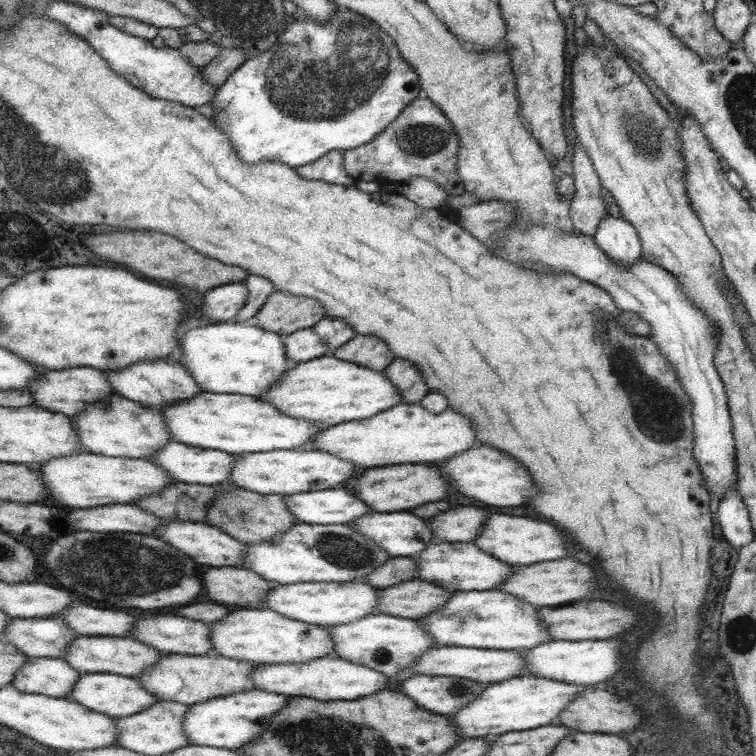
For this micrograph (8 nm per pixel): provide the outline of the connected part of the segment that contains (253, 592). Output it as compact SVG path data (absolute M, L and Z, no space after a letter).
M240 566L200 567L199 574L203 588L207 588L206 600L213 600L217 604L237 604L243 609L263 608L259 599L263 599L263 595L267 595L267 591L274 586L258 573Z

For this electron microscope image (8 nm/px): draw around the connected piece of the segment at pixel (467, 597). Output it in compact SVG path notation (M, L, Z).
M498 589L454 592L443 607L418 622L438 641L438 646L521 651L551 640L550 630L539 617L538 605Z

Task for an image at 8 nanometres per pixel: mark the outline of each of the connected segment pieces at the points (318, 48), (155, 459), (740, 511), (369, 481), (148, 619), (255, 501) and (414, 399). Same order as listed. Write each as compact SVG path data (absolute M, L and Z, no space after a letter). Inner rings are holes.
M336 7L335 12L329 16L329 20L325 24L315 24L307 16L299 14L298 17L292 17L287 22L287 31L279 36L278 42L269 51L256 57L248 56L246 62L243 62L242 66L229 75L225 82L218 87L215 98L209 102L211 108L213 108L212 120L214 124L230 138L235 153L247 164L257 164L261 160L267 160L267 162L277 160L281 164L287 164L294 168L313 163L314 160L321 158L326 152L354 149L369 143L371 139L378 138L378 135L382 134L383 130L391 122L394 122L403 110L406 110L407 104L415 102L415 99L421 95L422 86L418 80L418 73L411 68L411 64L407 60L403 60L395 42L376 25L374 21L367 20L365 16L361 16L361 14L345 7Z
M171 440L171 442L167 442L165 447L155 451L155 454L147 459L150 459L153 464L157 464L159 468L165 469L174 478L174 481L185 484L211 486L224 483L230 478L231 470L234 470L235 459L237 458L239 458L239 455L221 452L217 449L192 447L191 445Z
M736 484L718 500L715 513L719 537L727 541L733 548L743 548L753 540L745 504L737 492Z
M395 464L387 468L369 468L359 476L351 476L342 487L351 488L351 492L355 492L355 496L359 496L359 500L363 500L363 504L367 504L367 508L376 513L409 512L425 502L437 502L448 498L443 496L443 492L447 492L447 482L443 480L443 476L433 468L425 470L425 466L421 464L399 464L399 466Z
M143 612L135 627L131 627L131 639L142 641L151 648L163 653L179 653L182 655L207 655L211 654L214 645L211 644L211 628L203 621L191 620L187 617L175 616L166 612Z
M227 487L221 490L221 493L217 493L215 499L211 501L209 509L204 514L204 523L221 529L245 545L269 541L297 523L297 518L290 512L286 498L287 496L283 495L262 495L242 488Z
M395 358L383 371L390 378L391 384L398 389L405 404L418 403L429 390L423 376L415 368L417 366L411 365L409 360Z

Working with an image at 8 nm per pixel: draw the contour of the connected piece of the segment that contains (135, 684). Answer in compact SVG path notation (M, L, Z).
M115 673L79 674L79 680L75 683L75 688L67 699L113 719L133 716L146 711L153 703L158 702L158 697L151 692L147 692L139 681Z

